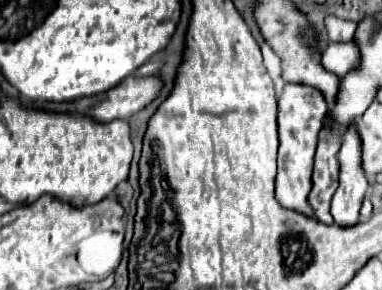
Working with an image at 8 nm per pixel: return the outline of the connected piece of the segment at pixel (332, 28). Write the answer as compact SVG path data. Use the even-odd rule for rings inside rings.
M328 16L325 19L326 33L330 42L348 42L355 33L357 24L336 18L334 16Z

